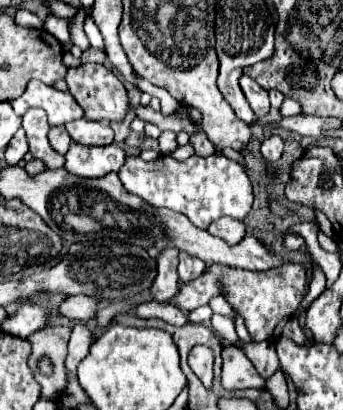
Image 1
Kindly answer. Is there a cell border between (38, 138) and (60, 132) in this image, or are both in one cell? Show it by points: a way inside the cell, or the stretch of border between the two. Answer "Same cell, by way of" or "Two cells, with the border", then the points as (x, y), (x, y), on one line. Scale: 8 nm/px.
Two cells, with the border (51, 127), (51, 130), (48, 134), (50, 144), (52, 145), (52, 148), (56, 150), (56, 152), (65, 155)

